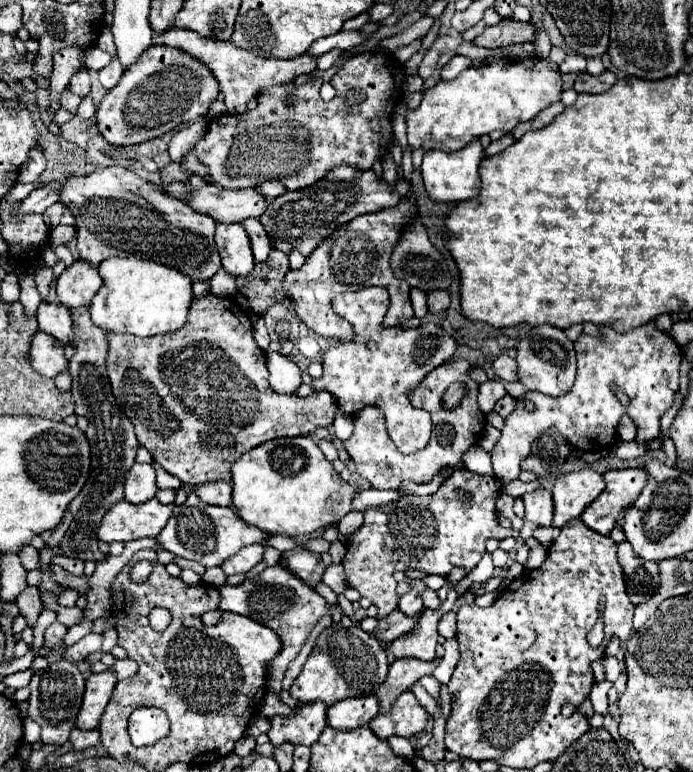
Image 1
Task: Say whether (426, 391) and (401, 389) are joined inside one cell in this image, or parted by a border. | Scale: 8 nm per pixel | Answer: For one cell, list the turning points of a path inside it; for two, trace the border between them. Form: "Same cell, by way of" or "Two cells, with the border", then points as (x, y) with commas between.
Two cells, with the border (426, 446), (429, 444), (432, 435), (432, 417), (428, 411), (413, 407), (410, 396), (417, 388), (417, 385), (433, 369), (451, 360)

